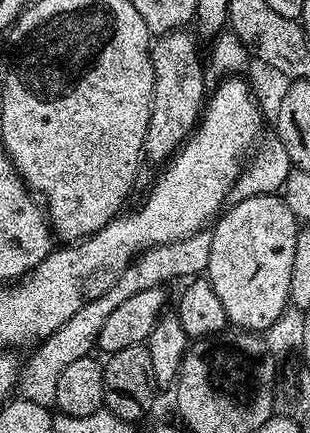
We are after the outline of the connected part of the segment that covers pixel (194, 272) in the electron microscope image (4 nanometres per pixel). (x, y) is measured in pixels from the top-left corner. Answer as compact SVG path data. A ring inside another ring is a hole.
M198 232L188 238L180 238L175 242L167 242L164 246L154 246L151 250L145 250L138 258L133 258L117 276L117 282L109 292L103 296L97 296L89 304L81 308L74 316L69 316L53 336L49 336L44 342L38 343L34 347L32 356L22 367L17 383L18 397L33 400L33 404L54 407L57 400L57 380L61 377L61 372L65 372L65 367L73 364L77 360L88 357L96 349L99 341L99 333L105 324L105 320L114 312L124 300L129 300L129 296L134 296L137 292L145 292L145 288L163 286L171 282L174 278L190 280L202 275L209 264L209 252L211 251L211 235L207 232Z

